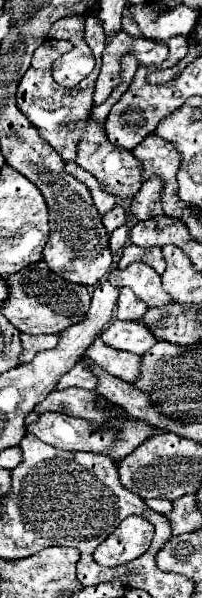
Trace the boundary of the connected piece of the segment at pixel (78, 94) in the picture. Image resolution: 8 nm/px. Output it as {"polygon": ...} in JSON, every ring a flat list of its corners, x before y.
{"polygon":[[87,16,85,18,85,32,83,32,85,42,91,46,93,56,97,60,95,70,89,74,87,82,77,84,75,88,63,88,59,86,53,76,51,76,51,64,53,60,57,60,63,52,69,52,73,48,73,44,69,40,55,40,49,38,45,40,39,50,33,52,33,66,25,72,25,76,19,82,17,88,17,106,19,110,31,120,31,124,39,130,41,138,45,142,49,142,59,156,65,162,71,162,77,156,77,144,87,128,89,122,89,112,93,108,93,88,95,88,95,80,99,76,99,68,101,68,101,54,103,54,103,44,105,44,105,34,103,34,103,26,99,22,97,16]]}

